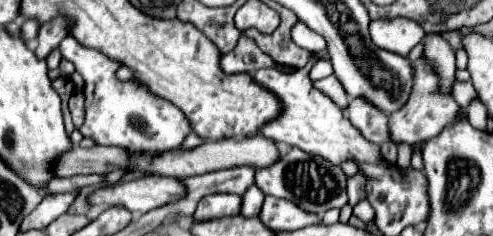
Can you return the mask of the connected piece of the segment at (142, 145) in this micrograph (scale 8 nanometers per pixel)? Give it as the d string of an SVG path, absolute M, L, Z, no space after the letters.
M67 36L59 50L63 58L71 60L85 80L85 122L79 132L91 138L97 146L119 146L131 154L163 154L181 148L183 140L191 132L189 120L171 102L155 96L145 84L137 80L119 80L117 70L121 64L111 60L99 50L79 44L73 36Z

